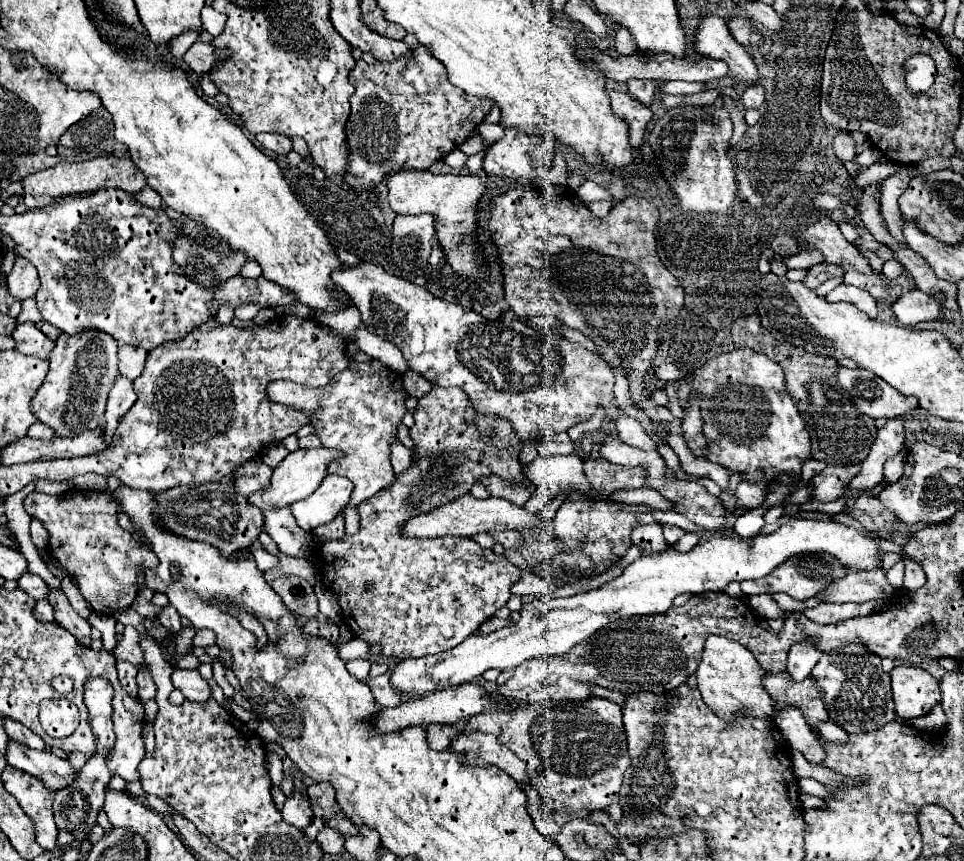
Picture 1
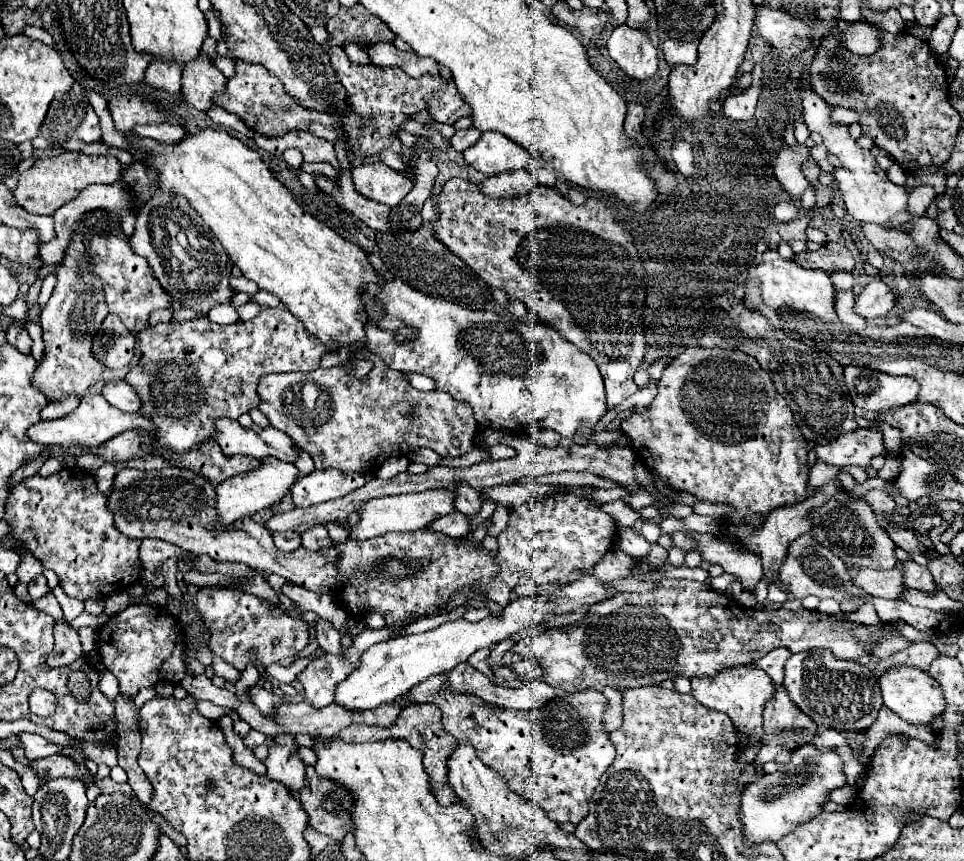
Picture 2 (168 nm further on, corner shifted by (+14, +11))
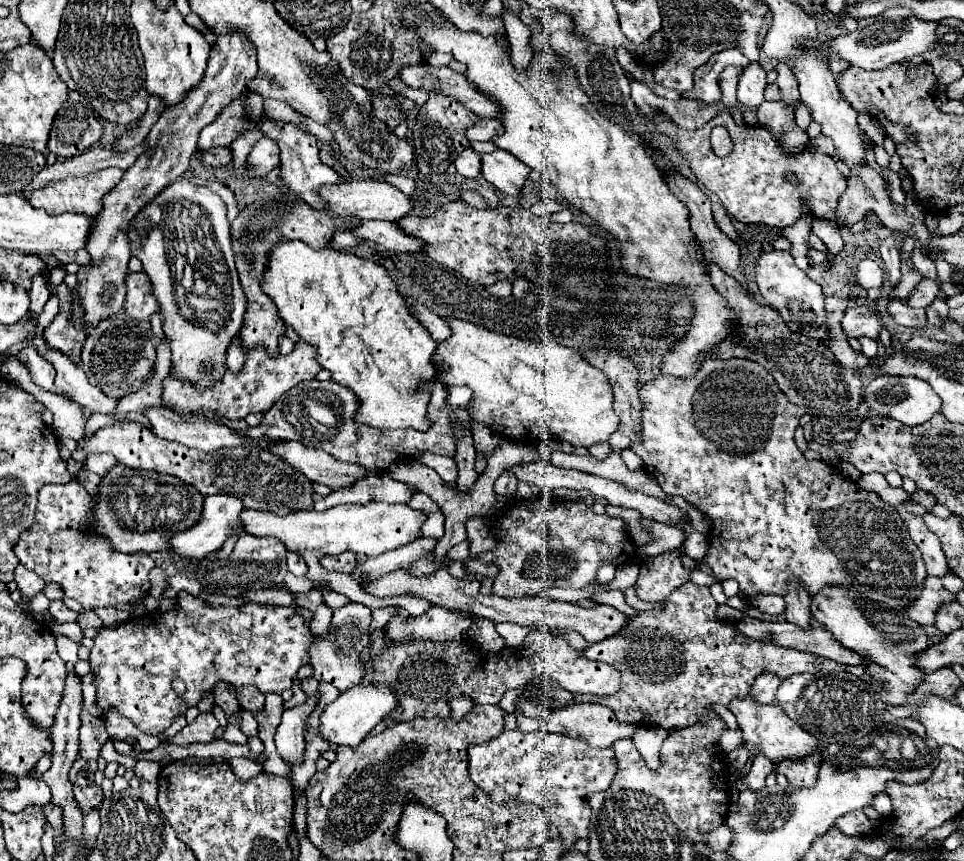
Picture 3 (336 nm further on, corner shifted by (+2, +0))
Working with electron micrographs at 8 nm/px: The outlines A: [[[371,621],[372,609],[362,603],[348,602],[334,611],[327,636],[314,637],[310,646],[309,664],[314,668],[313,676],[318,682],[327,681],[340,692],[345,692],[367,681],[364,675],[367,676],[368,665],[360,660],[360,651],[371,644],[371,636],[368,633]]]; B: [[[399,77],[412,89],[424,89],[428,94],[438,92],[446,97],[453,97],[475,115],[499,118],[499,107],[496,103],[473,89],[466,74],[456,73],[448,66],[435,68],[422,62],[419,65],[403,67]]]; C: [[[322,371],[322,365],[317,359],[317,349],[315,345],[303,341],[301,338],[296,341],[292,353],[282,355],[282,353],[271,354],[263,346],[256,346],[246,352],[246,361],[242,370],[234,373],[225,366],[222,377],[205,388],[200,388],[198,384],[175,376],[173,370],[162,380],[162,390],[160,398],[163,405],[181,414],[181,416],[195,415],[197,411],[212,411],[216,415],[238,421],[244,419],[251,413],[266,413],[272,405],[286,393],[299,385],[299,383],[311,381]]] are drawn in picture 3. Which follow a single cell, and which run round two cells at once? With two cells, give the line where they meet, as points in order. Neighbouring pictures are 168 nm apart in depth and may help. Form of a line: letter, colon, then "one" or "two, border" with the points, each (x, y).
A: one
B: one
C: one

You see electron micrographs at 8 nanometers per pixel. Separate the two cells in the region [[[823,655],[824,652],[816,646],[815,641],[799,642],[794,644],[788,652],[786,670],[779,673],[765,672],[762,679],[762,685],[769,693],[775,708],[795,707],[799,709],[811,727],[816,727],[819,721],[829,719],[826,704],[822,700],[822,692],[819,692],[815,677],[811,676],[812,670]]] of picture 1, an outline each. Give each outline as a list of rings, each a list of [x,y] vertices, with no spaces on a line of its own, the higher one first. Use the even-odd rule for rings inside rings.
[[[813,640],[794,644],[788,652],[785,672],[788,672],[795,681],[806,680],[807,677],[811,677],[812,670],[823,655],[824,652],[816,646]]]
[[[765,672],[762,685],[769,693],[775,708],[795,707],[803,713],[806,722],[816,727],[819,721],[829,719],[826,704],[822,700],[815,677],[795,681],[788,672]]]

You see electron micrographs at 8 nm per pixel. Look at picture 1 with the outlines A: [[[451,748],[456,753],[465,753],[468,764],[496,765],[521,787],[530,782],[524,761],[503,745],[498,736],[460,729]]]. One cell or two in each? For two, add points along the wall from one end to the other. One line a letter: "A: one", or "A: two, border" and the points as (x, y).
A: one

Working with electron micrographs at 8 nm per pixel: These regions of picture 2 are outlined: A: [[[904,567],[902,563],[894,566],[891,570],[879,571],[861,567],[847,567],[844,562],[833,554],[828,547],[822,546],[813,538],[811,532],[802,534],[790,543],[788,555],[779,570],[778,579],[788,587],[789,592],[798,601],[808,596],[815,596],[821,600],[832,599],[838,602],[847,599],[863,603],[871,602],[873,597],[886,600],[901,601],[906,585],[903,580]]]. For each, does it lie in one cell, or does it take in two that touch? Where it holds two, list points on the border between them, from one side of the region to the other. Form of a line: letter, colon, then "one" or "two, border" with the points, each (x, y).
A: two, border (849, 567), (848, 572), (851, 580), (873, 596)

